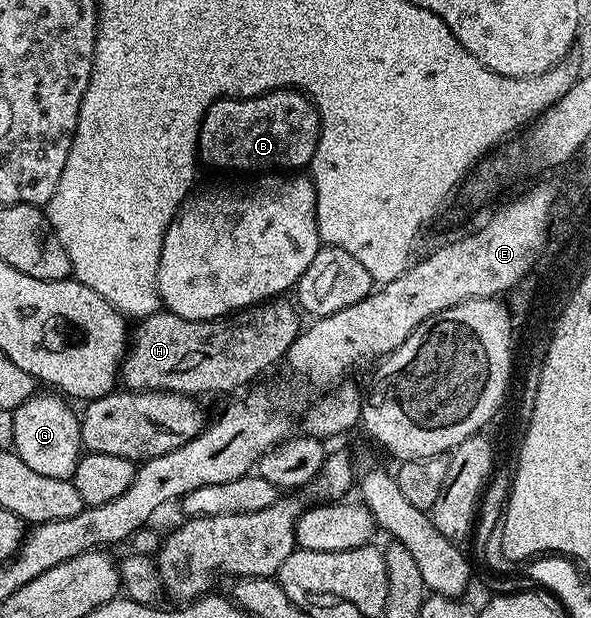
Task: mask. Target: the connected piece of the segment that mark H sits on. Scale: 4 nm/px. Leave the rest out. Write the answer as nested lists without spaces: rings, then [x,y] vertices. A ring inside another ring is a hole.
[[[273,298],[248,308],[241,308],[217,320],[191,320],[178,314],[161,310],[143,317],[130,336],[127,353],[122,361],[122,384],[125,389],[134,392],[177,392],[183,396],[204,398],[209,392],[220,396],[223,392],[232,392],[243,384],[251,385],[267,368],[283,361],[290,346],[299,338],[302,331],[301,313],[295,303],[287,304],[284,298]]]

